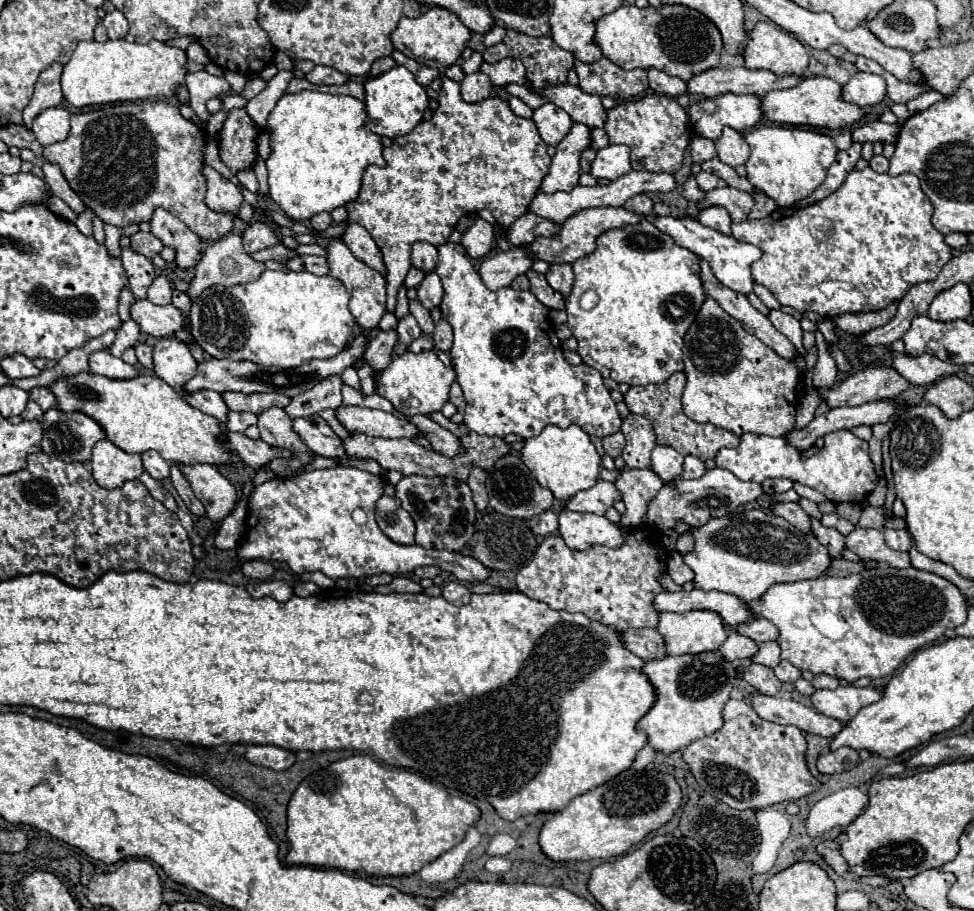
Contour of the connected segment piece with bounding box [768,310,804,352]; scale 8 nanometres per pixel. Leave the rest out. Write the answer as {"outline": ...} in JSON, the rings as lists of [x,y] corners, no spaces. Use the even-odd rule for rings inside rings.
{"outline":[[[770,310],[768,320],[772,322],[772,326],[778,332],[782,332],[796,346],[796,350],[804,352],[804,346],[802,346],[802,328],[800,328],[800,322],[794,316],[790,316],[790,314],[782,312],[782,310]]]}

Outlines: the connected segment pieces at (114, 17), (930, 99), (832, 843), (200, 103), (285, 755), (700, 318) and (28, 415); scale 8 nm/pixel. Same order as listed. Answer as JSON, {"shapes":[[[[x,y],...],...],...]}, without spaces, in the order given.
{"shapes":[[[[114,10],[110,14],[106,14],[106,18],[102,20],[102,24],[108,30],[108,38],[116,40],[116,38],[126,38],[128,34],[128,20],[120,10]]],[[[928,90],[928,92],[916,96],[914,100],[910,100],[906,106],[908,106],[908,112],[910,112],[910,114],[916,114],[916,112],[922,112],[922,110],[926,110],[928,106],[932,106],[932,104],[936,104],[936,102],[942,102],[942,100],[946,100],[946,96],[942,96],[942,94],[936,92],[936,90]]],[[[826,840],[826,842],[818,844],[816,850],[824,856],[824,860],[826,860],[840,876],[848,872],[848,862],[846,862],[846,858],[840,854],[840,842],[836,842],[836,840]]],[[[192,72],[186,78],[186,88],[190,92],[192,110],[206,122],[210,118],[208,110],[202,110],[206,106],[206,100],[226,94],[230,90],[230,84],[224,76],[212,76],[208,72]]],[[[248,746],[246,758],[252,764],[266,766],[272,770],[288,770],[296,762],[296,754],[280,746]]],[[[706,298],[704,306],[700,308],[700,314],[696,316],[696,322],[684,336],[684,366],[688,382],[682,394],[682,408],[690,420],[708,422],[738,436],[746,432],[784,436],[794,428],[798,400],[796,386],[800,384],[802,374],[806,372],[804,356],[800,352],[796,352],[796,356],[790,360],[778,356],[770,346],[760,342],[756,336],[748,334],[742,324],[730,314],[726,314],[714,298]]],[[[30,400],[30,402],[26,404],[26,410],[22,412],[22,418],[24,418],[24,420],[42,420],[42,416],[44,416],[44,412],[40,410],[40,406],[38,406],[34,400]]]]}

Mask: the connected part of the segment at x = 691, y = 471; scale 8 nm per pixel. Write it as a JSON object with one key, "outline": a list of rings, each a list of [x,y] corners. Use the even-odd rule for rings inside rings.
{"outline":[[[686,456],[682,478],[700,478],[704,472],[706,472],[706,468],[704,468],[704,462],[702,462],[700,458],[696,458],[696,456]]]}

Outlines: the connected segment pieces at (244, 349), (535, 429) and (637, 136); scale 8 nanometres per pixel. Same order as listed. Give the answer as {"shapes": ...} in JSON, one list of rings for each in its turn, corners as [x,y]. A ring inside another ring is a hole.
{"shapes":[[[[264,270],[258,280],[238,286],[210,286],[194,300],[190,310],[190,330],[196,342],[214,358],[252,360],[262,366],[296,368],[314,358],[336,356],[352,338],[356,320],[348,310],[350,294],[334,276],[316,276],[312,272]]],[[[444,242],[438,248],[438,266],[434,270],[444,286],[444,298],[440,304],[442,314],[454,328],[454,344],[450,350],[452,366],[456,372],[456,380],[466,398],[466,414],[464,424],[476,434],[488,434],[504,438],[508,434],[518,434],[524,440],[532,438],[542,432],[544,426],[554,424],[566,428],[570,424],[578,424],[590,436],[610,436],[620,430],[622,418],[616,410],[616,402],[612,400],[608,388],[602,384],[602,376],[592,366],[580,364],[572,366],[562,356],[560,340],[550,326],[548,312],[550,308],[544,306],[532,292],[514,290],[514,288],[500,288],[488,290],[474,270],[468,254],[464,252],[462,244]]],[[[648,94],[634,102],[622,102],[608,110],[604,130],[610,144],[626,144],[632,154],[632,168],[646,172],[676,172],[682,166],[688,146],[688,116],[684,108],[670,96]]]]}

